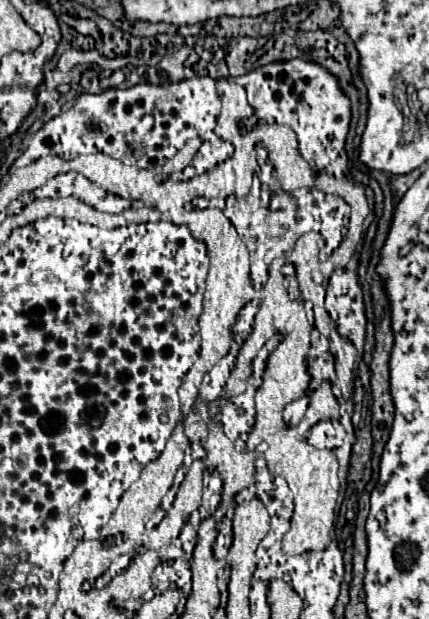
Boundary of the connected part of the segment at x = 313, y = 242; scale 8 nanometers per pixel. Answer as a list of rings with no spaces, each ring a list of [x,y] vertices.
[[[305,233],[293,253],[287,257],[287,261],[295,263],[297,265],[297,277],[299,277],[299,283],[305,287],[307,281],[309,281],[309,275],[313,271],[319,269],[319,251],[325,247],[325,239],[319,235],[319,233]]]

